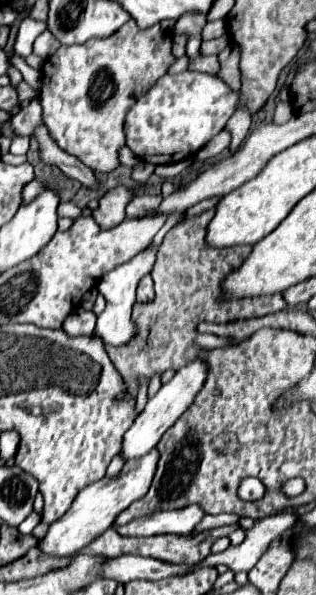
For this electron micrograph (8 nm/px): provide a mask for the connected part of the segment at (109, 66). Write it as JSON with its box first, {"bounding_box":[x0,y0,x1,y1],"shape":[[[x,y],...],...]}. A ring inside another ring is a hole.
{"bounding_box":[38,19,176,175],"shape":[[[130,19],[126,25],[122,25],[122,29],[118,29],[118,33],[106,39],[90,39],[82,45],[60,47],[42,65],[42,89],[38,93],[38,101],[42,105],[42,121],[48,127],[52,139],[66,153],[76,155],[96,175],[110,173],[120,165],[118,151],[126,141],[122,129],[126,113],[136,103],[136,99],[166,73],[172,61],[176,59],[172,57],[170,31],[164,31],[160,25],[154,25],[150,29],[138,29],[134,19]]]}

